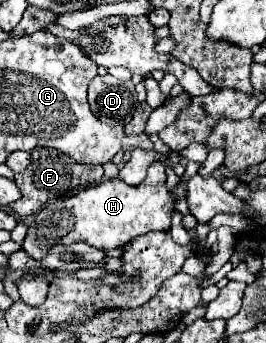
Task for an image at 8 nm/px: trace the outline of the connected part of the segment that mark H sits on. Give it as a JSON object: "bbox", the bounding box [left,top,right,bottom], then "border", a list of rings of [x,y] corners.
{"bbox":[23,162,199,260],"border":[[[153,162],[147,170],[147,178],[137,186],[129,186],[121,182],[119,178],[111,178],[103,184],[95,184],[89,188],[79,190],[75,196],[61,200],[57,206],[43,208],[35,222],[29,226],[29,232],[23,240],[23,250],[35,258],[41,260],[47,250],[55,244],[73,244],[73,242],[87,242],[93,248],[111,250],[129,244],[133,238],[141,236],[143,232],[151,230],[163,230],[167,232],[171,228],[171,218],[175,212],[175,196],[183,198],[187,194],[187,182],[197,174],[199,164],[189,162],[185,174],[179,178],[179,184],[173,192],[169,192],[165,180],[165,166],[159,162]]]}

